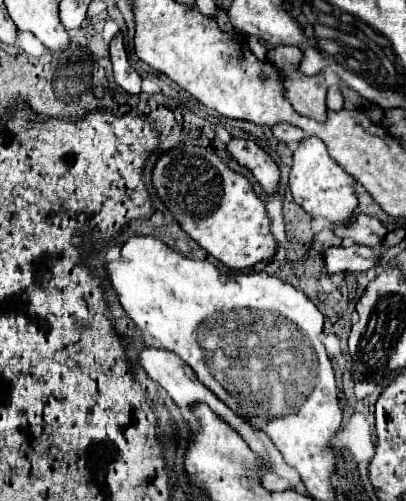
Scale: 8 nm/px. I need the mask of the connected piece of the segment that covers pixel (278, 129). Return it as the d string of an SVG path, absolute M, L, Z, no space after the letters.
M279 122L279 124L275 124L271 130L273 130L273 136L275 136L279 142L299 142L299 138L305 136L301 128L297 128L297 126L289 124L289 122Z

